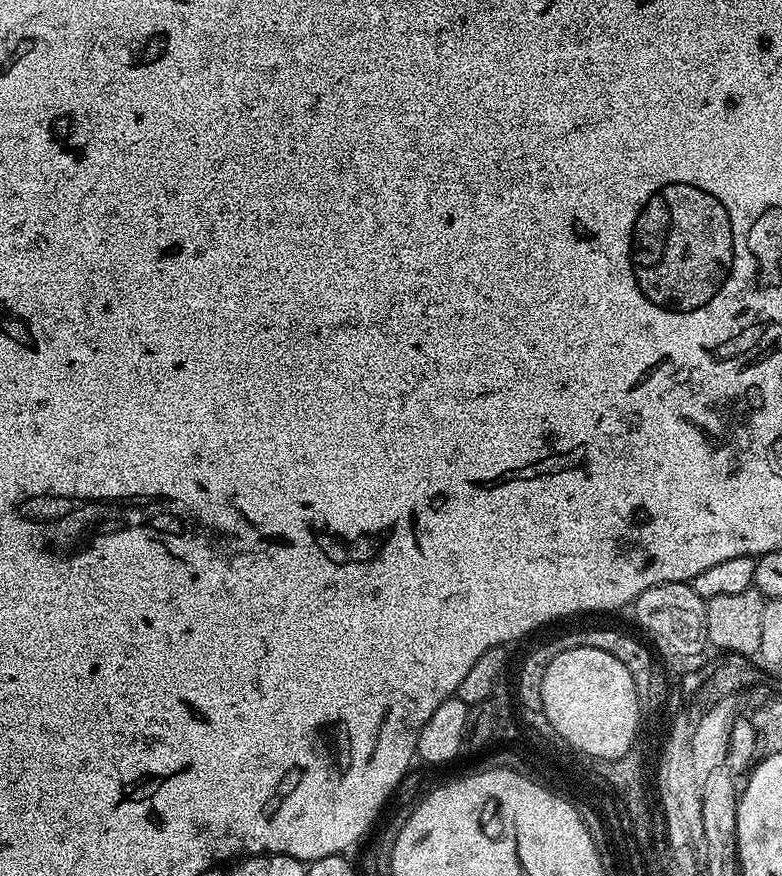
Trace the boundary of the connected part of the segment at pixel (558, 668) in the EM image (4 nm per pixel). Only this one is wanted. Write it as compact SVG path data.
M571 648L559 652L546 667L538 695L544 707L542 716L569 746L580 752L621 752L628 744L628 728L636 728L636 714L628 710L628 677L630 670L606 650Z

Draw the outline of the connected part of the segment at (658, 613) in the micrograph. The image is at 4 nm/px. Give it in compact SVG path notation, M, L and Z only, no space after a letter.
M691 583L659 584L634 601L636 620L669 657L696 656L709 647L706 634L706 601L694 594Z

